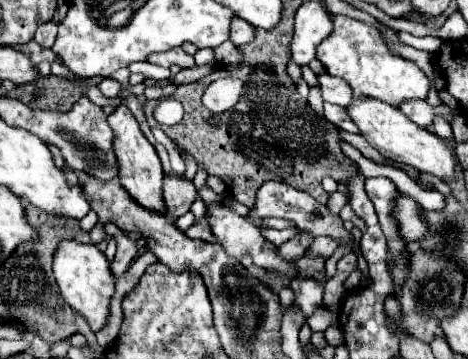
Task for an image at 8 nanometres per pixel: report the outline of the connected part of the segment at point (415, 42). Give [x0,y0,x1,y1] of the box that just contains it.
[399,32,443,54]

